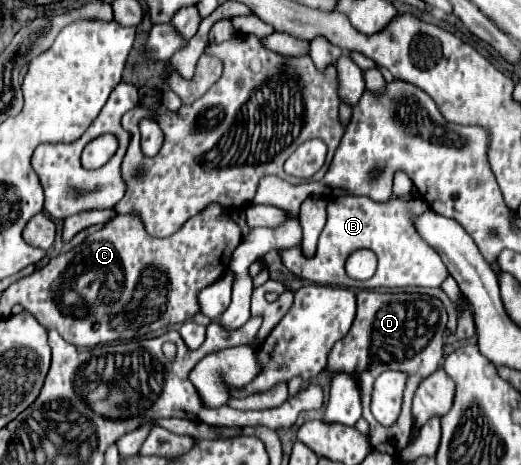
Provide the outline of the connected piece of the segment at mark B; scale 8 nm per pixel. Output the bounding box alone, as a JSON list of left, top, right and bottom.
[282,195,448,293]

